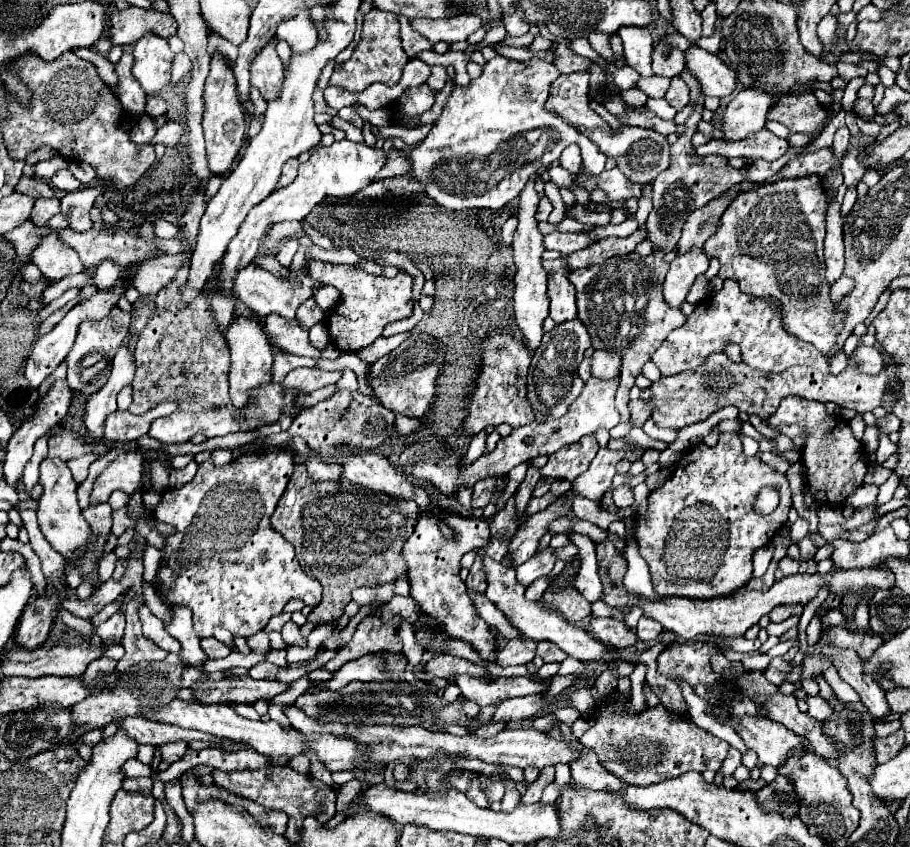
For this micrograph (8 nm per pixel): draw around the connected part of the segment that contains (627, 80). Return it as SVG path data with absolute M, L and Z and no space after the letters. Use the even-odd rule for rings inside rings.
M608 62L606 63L618 89L623 91L636 86L640 75L633 68L630 68L628 65L626 65L619 69L616 68L614 64L610 64Z

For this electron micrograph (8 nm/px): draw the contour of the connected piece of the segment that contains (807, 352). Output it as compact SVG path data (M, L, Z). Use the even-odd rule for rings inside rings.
M726 280L724 288L718 294L712 294L706 300L702 300L686 318L684 326L668 334L664 344L654 352L652 362L660 368L662 376L674 376L688 368L698 368L708 358L708 354L722 352L724 344L728 342L738 344L742 348L744 364L758 370L782 372L798 364L820 368L822 372L830 370L826 358L822 358L822 354L812 344L802 342L796 336L784 332L782 312L776 300L744 294L732 280Z

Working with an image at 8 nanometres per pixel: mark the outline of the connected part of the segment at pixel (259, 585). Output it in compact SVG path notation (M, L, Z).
M268 450L268 454L248 452L222 468L214 466L212 460L206 460L198 466L196 476L188 484L162 492L162 500L156 506L154 516L160 522L172 524L176 534L166 538L168 544L164 548L164 562L158 578L172 602L184 604L192 610L194 630L200 638L212 636L214 626L218 624L232 634L252 636L264 630L272 616L282 614L290 600L302 600L306 606L320 604L320 582L302 572L294 546L270 528L270 516L284 494L292 470L294 452L290 450Z

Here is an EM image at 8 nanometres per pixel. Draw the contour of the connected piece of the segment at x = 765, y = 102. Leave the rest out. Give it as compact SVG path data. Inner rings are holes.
M744 88L724 110L724 136L726 140L742 140L752 132L760 132L766 114L776 100L762 90Z

